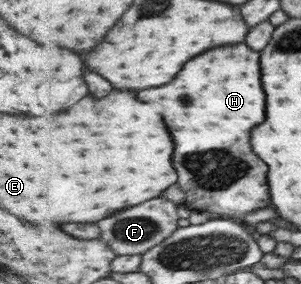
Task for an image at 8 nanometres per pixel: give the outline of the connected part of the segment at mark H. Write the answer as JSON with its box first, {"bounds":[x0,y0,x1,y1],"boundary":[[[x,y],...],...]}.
{"bounds":[138,43,272,220],"boundary":[[[246,43],[228,45],[210,49],[200,57],[188,61],[184,65],[184,73],[172,81],[172,85],[164,85],[158,89],[140,91],[138,97],[142,101],[164,103],[166,121],[176,141],[176,169],[180,173],[180,187],[188,195],[188,207],[194,210],[210,211],[211,216],[228,217],[240,220],[249,213],[264,209],[272,203],[270,187],[268,187],[268,165],[252,151],[250,139],[252,129],[266,121],[266,93],[262,87],[262,69],[260,69],[260,53],[252,51]]]}

